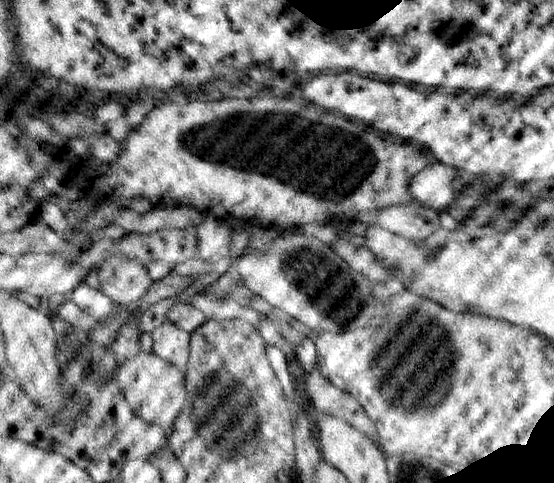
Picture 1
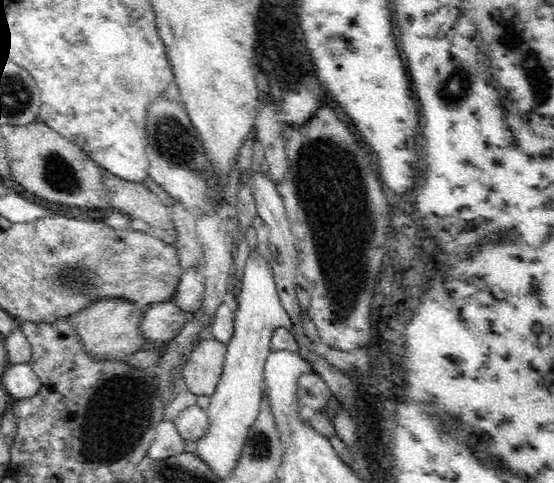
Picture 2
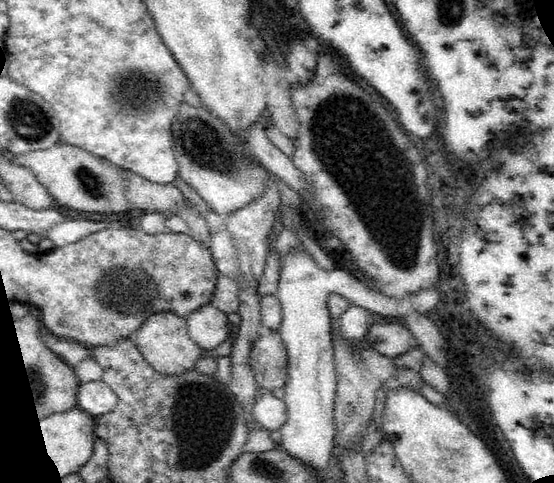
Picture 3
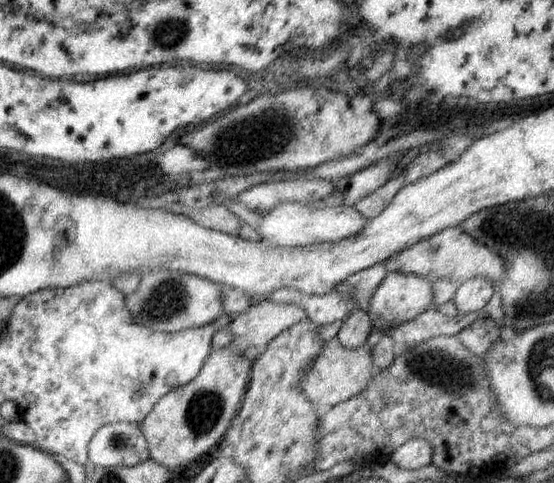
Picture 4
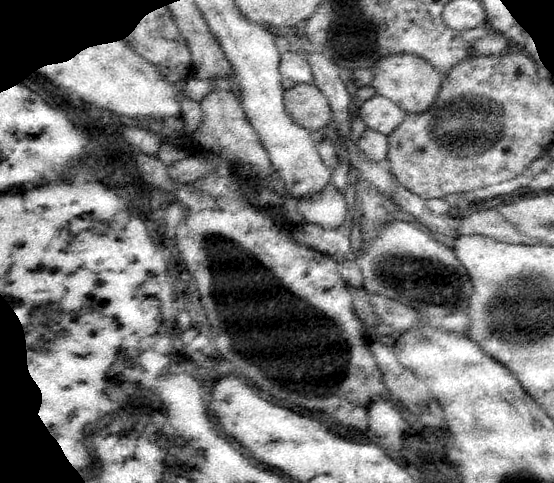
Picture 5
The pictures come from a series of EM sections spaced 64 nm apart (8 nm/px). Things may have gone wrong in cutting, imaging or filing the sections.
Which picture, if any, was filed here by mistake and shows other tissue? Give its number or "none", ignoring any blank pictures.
none

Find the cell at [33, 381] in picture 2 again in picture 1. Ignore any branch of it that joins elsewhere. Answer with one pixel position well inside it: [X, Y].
[139, 477]

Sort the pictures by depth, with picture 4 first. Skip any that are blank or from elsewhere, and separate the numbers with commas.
4, 2, 3, 5, 1

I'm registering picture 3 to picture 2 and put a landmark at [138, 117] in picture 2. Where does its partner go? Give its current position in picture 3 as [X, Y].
[157, 119]

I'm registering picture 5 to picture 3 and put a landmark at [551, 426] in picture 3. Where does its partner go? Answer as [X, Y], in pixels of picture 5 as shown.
[30, 142]

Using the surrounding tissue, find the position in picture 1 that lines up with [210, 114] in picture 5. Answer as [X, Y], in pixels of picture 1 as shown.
[78, 209]

